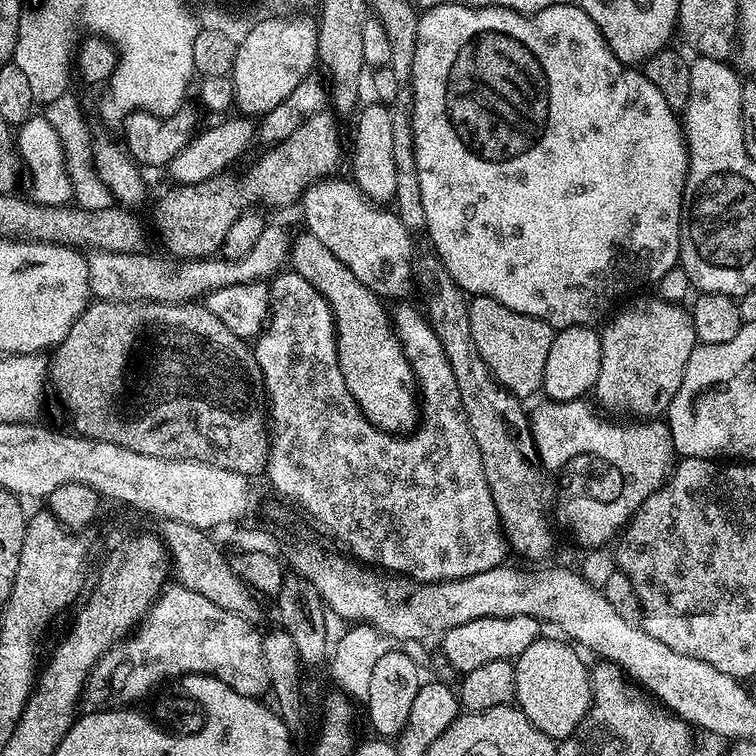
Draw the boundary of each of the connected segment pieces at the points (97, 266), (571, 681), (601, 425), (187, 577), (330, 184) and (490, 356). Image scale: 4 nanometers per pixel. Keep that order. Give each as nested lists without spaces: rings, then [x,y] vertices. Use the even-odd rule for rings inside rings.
[[[265,223],[258,242],[242,254],[242,258],[226,260],[205,258],[182,260],[167,255],[147,256],[144,250],[134,252],[92,252],[87,257],[88,291],[96,300],[110,302],[138,302],[149,300],[155,304],[186,304],[207,298],[222,286],[255,284],[267,281],[289,263],[293,237],[280,224]]]
[[[538,639],[530,646],[526,646],[526,650],[522,650],[522,654],[517,656],[514,661],[516,670],[515,703],[524,711],[526,718],[530,718],[530,722],[534,722],[534,726],[538,726],[538,730],[542,730],[542,734],[551,736],[557,742],[565,740],[580,725],[582,718],[588,713],[588,707],[592,704],[589,665],[586,666],[580,661],[579,654],[581,655],[581,653],[571,643],[560,640]]]
[[[581,398],[578,400],[554,400],[551,402],[543,402],[536,409],[531,409],[530,412],[530,423],[532,425],[532,442],[536,446],[536,454],[541,465],[551,466],[555,460],[564,460],[564,456],[572,456],[572,452],[600,452],[600,456],[608,456],[608,460],[616,460],[616,464],[620,464],[620,468],[624,468],[624,472],[628,472],[628,488],[624,488],[624,496],[620,496],[620,500],[616,500],[616,504],[588,504],[588,516],[568,516],[568,529],[567,531],[578,543],[584,547],[584,550],[591,549],[603,549],[608,543],[607,540],[617,535],[627,525],[628,521],[631,520],[632,515],[635,514],[638,509],[642,506],[642,502],[646,502],[646,498],[650,498],[650,494],[654,494],[664,484],[665,480],[668,479],[670,473],[674,468],[674,461],[677,459],[676,447],[672,444],[672,435],[668,429],[667,423],[660,418],[644,418],[639,422],[628,422],[632,424],[615,424],[612,420],[603,420],[594,409],[588,405],[587,399]]]
[[[165,520],[163,543],[170,553],[170,564],[179,587],[194,590],[194,594],[202,594],[202,598],[214,602],[214,606],[222,606],[222,610],[230,610],[242,618],[260,622],[264,616],[264,608],[260,605],[261,597],[238,574],[234,574],[231,559],[220,553],[220,548],[211,540],[209,533],[202,528],[186,526],[186,522]]]
[[[329,178],[312,184],[304,192],[302,205],[304,204],[304,220],[308,223],[305,224],[307,231],[312,232],[314,238],[318,238],[318,242],[322,242],[322,246],[326,246],[326,250],[330,250],[330,254],[334,254],[334,258],[338,258],[338,262],[342,262],[342,266],[346,266],[346,270],[350,270],[350,274],[354,274],[354,278],[358,278],[358,282],[362,282],[362,286],[369,288],[374,295],[381,298],[389,298],[388,296],[407,297],[404,295],[411,288],[413,291],[414,288],[413,233],[408,232],[406,226],[402,226],[395,211],[384,206],[377,206],[368,197],[362,195],[360,189],[352,183],[351,179],[336,179]]]
[[[485,296],[471,297],[468,313],[474,346],[478,346],[478,354],[482,354],[482,362],[486,362],[494,379],[521,398],[539,393],[544,387],[546,358],[550,355],[554,329],[530,314],[518,314],[518,310],[510,310],[510,306],[502,306],[502,302]]]

